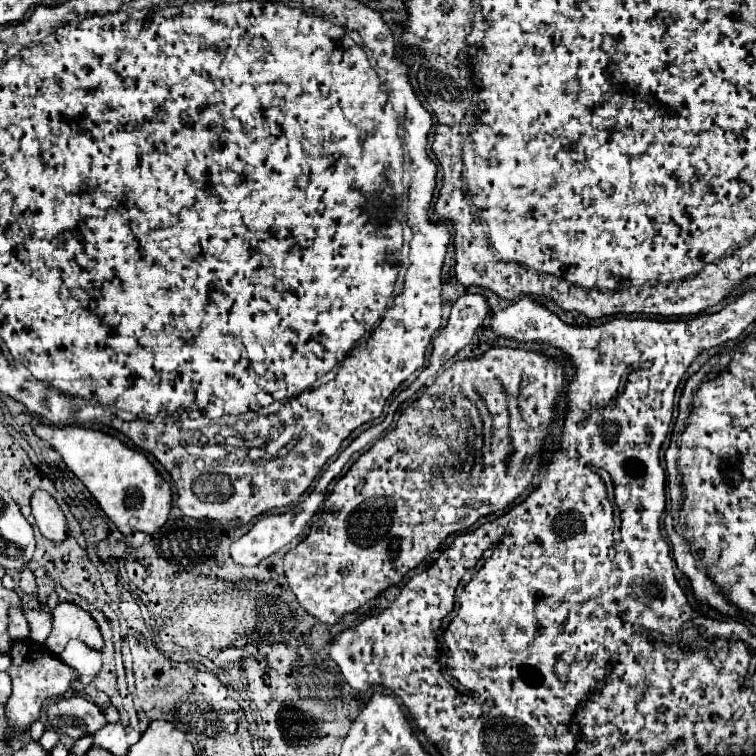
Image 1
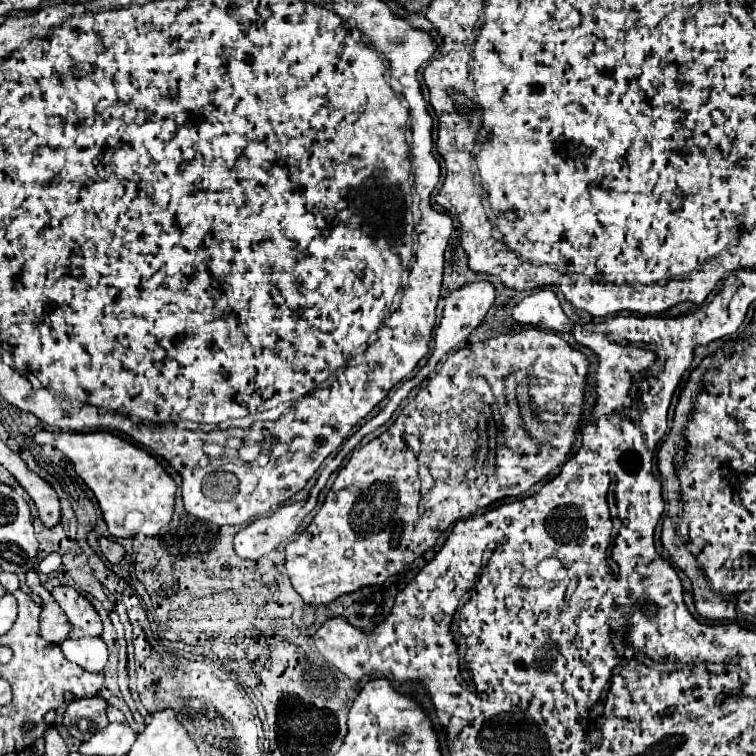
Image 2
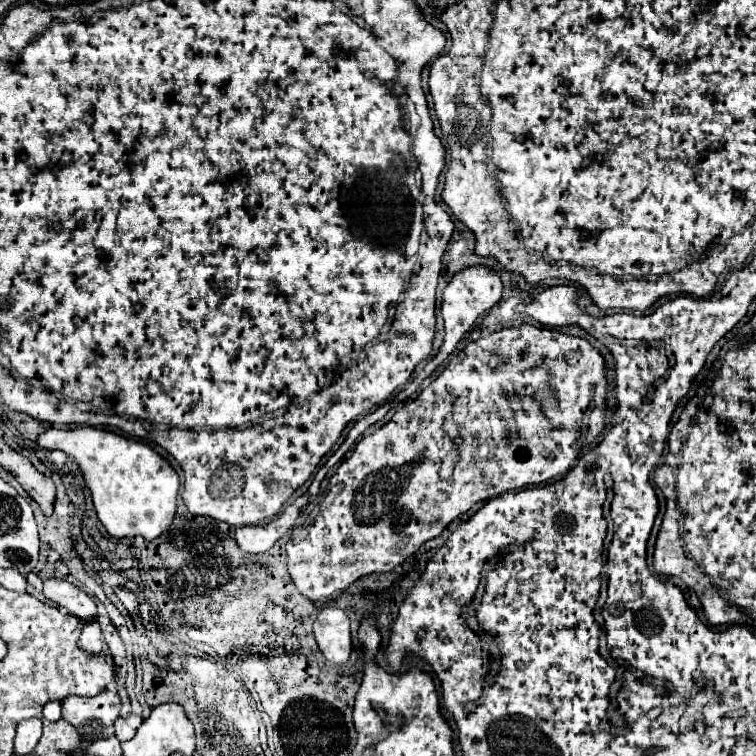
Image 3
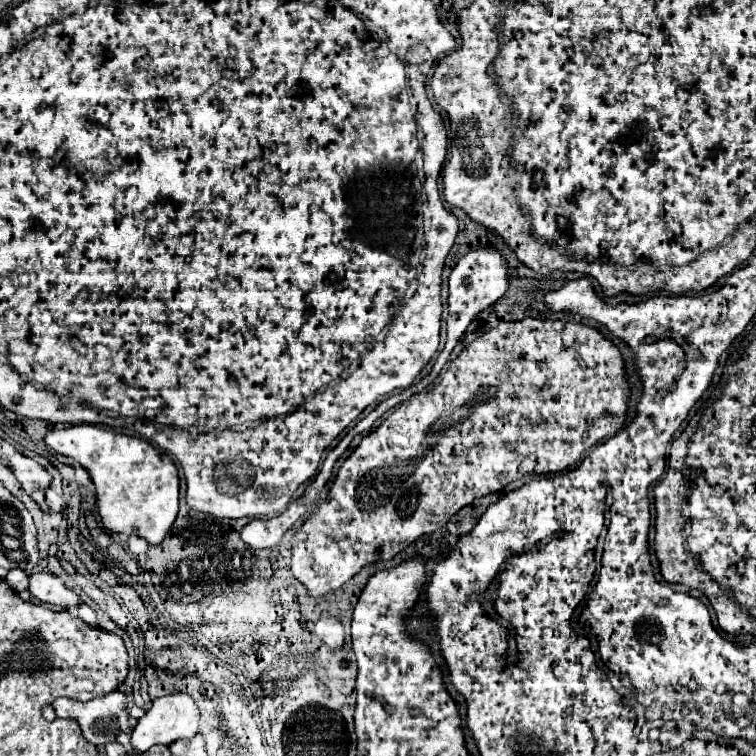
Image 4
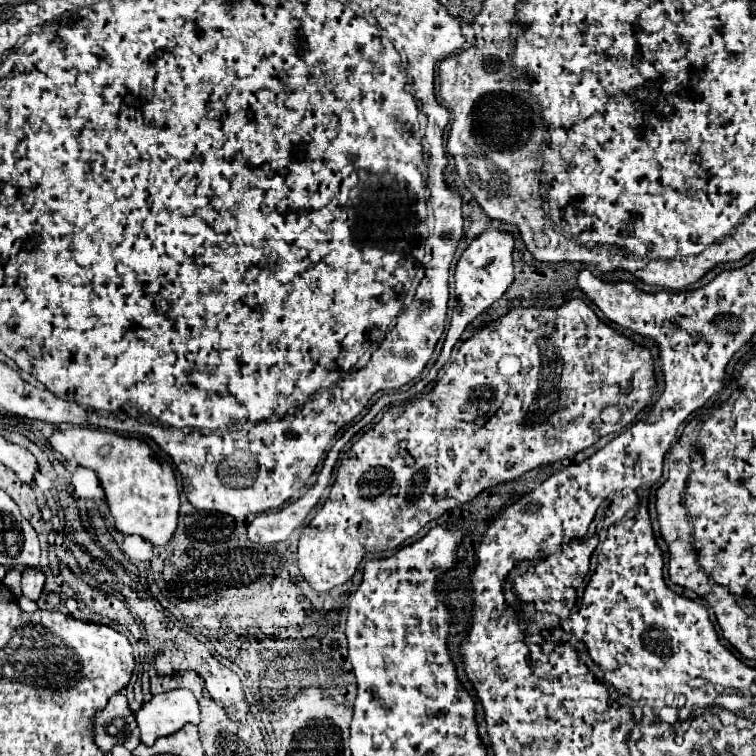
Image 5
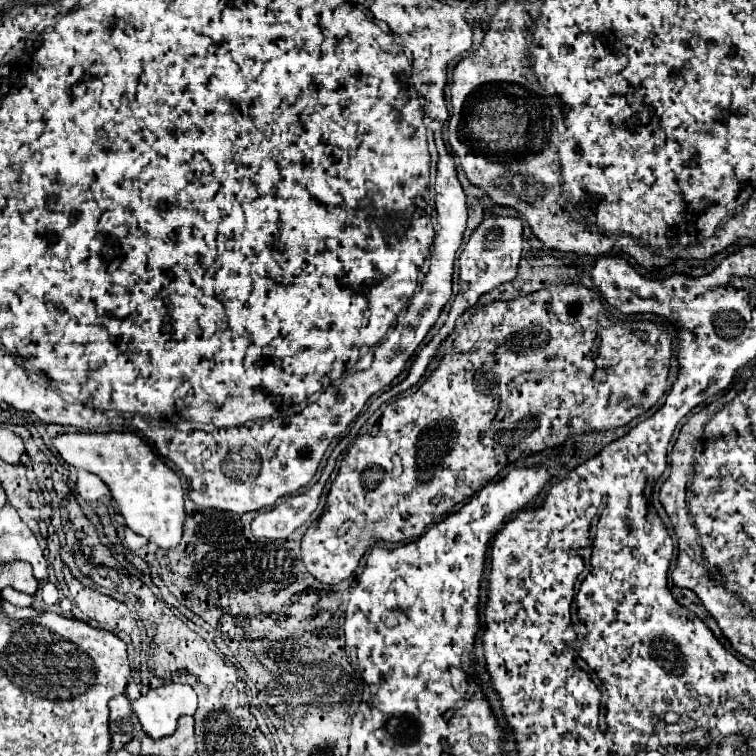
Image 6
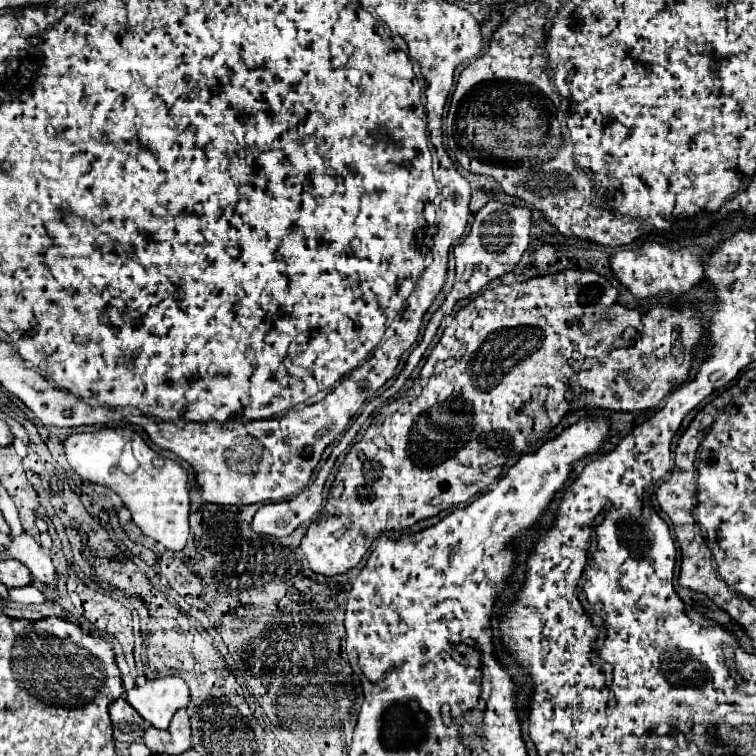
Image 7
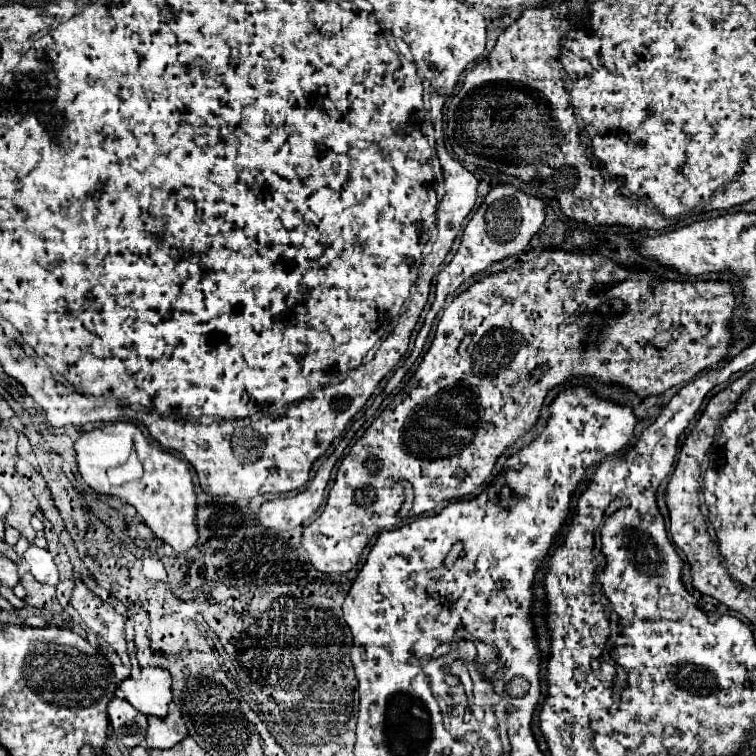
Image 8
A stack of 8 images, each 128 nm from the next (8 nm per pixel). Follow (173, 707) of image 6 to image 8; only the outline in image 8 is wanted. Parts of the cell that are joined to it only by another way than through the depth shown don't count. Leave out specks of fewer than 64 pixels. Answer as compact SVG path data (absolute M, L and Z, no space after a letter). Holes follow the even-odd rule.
M142 668L138 680L126 678L120 684L124 698L144 716L166 718L168 704L172 702L172 676L162 668Z

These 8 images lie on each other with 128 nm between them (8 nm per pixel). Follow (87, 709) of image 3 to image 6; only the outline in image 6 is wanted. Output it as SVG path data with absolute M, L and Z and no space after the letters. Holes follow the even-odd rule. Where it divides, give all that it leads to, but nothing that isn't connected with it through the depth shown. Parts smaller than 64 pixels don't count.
M124 694L114 696L110 700L110 748L112 750L120 750L124 748L126 742L130 742L132 738L136 738L142 732L142 726L136 718L136 714L130 708L130 702Z

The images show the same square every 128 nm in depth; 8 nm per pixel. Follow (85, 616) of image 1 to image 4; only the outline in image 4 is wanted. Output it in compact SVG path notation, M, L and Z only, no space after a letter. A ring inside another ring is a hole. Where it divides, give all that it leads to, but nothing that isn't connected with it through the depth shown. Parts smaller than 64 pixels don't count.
M36 572L30 576L30 592L44 604L56 604L62 608L82 604L80 596L74 590L70 590L58 576L46 572Z

